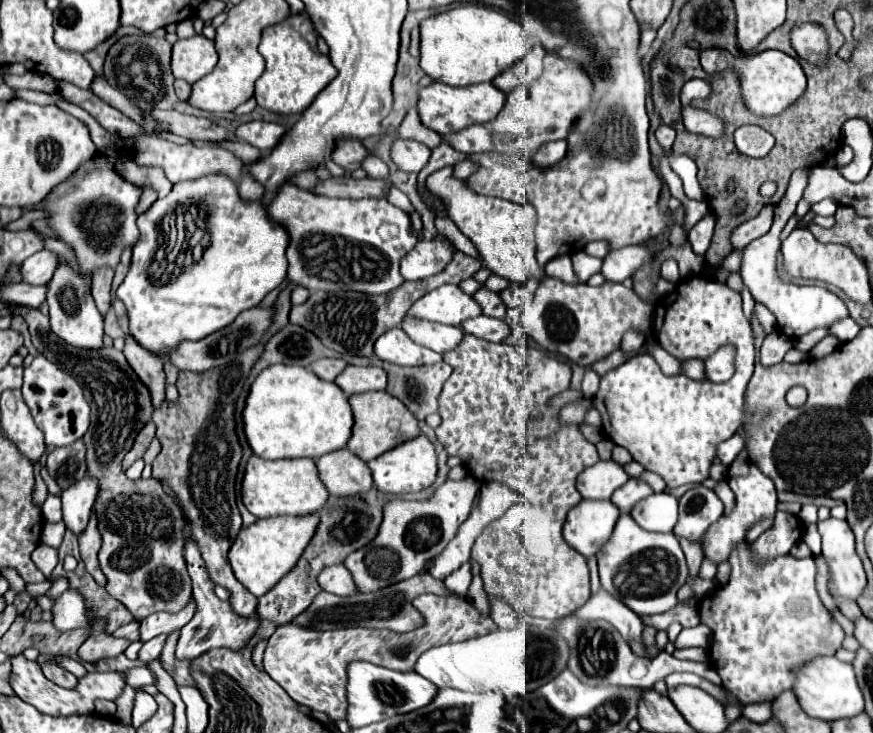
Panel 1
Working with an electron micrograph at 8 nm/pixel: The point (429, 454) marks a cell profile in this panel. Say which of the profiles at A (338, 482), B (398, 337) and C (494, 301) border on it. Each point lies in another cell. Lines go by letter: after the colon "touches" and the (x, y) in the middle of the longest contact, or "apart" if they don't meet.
A: touches (371, 474)
B: apart
C: apart

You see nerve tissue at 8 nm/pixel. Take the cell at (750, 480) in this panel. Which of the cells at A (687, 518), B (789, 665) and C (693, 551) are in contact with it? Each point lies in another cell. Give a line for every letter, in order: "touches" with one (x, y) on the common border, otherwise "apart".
A: touches (709, 526)
B: touches (733, 549)
C: touches (702, 550)

